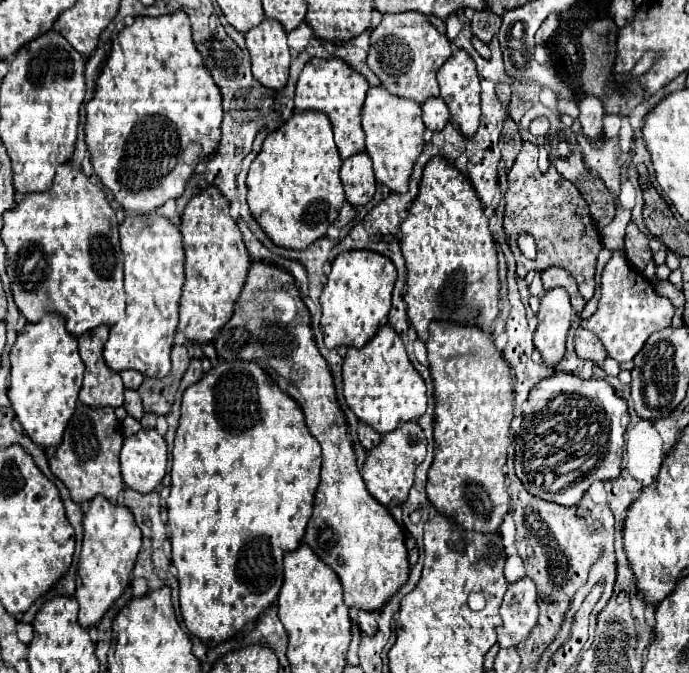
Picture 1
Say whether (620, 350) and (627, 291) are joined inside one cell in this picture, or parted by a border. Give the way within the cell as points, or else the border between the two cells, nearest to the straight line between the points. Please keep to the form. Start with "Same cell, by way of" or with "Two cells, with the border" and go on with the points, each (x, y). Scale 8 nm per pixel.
Same cell, by way of (620, 321)

